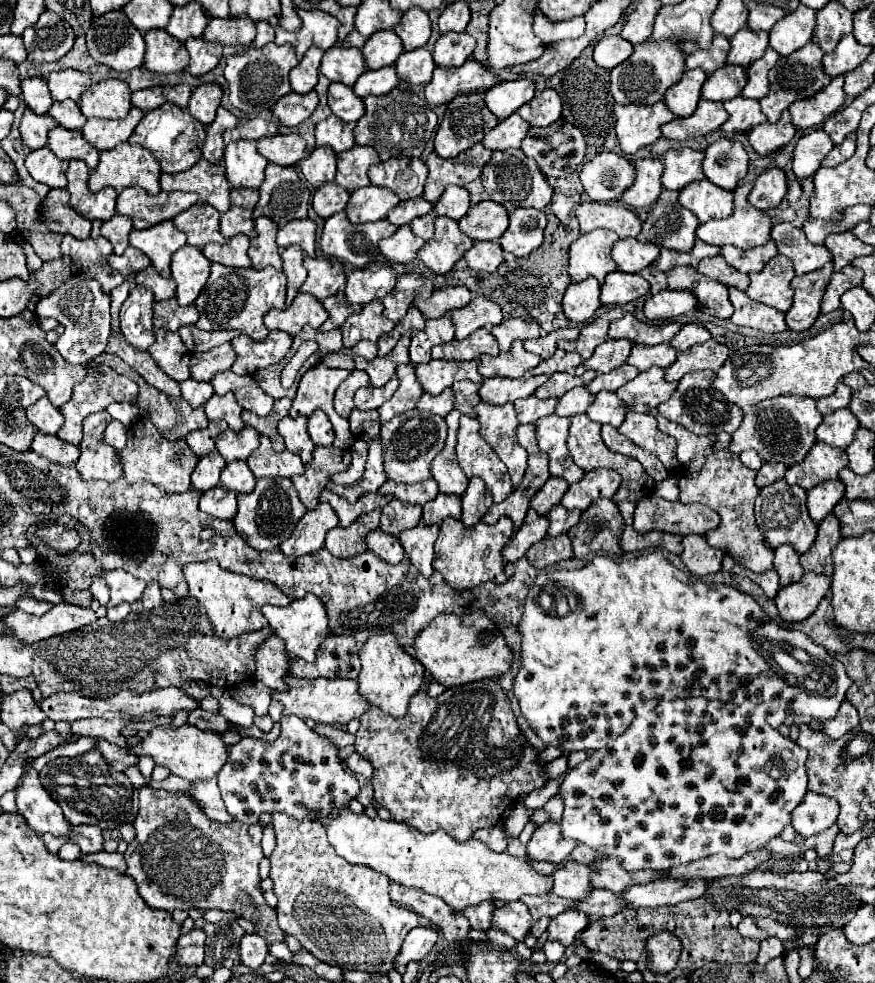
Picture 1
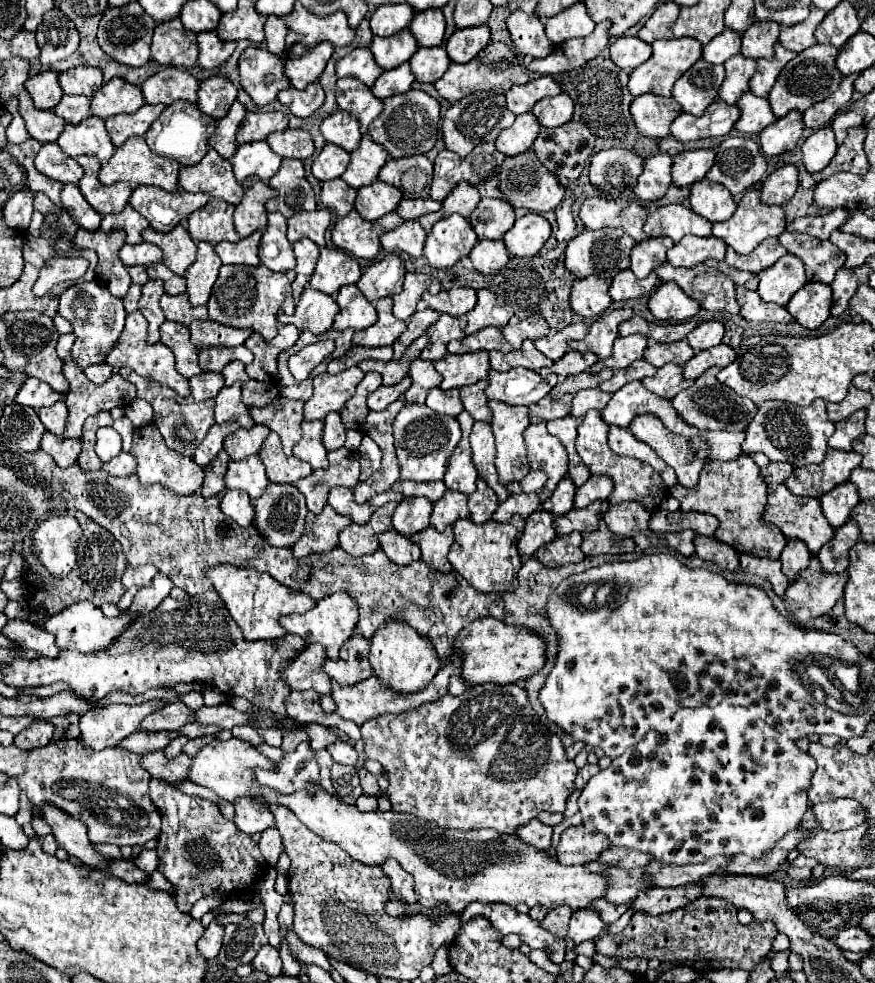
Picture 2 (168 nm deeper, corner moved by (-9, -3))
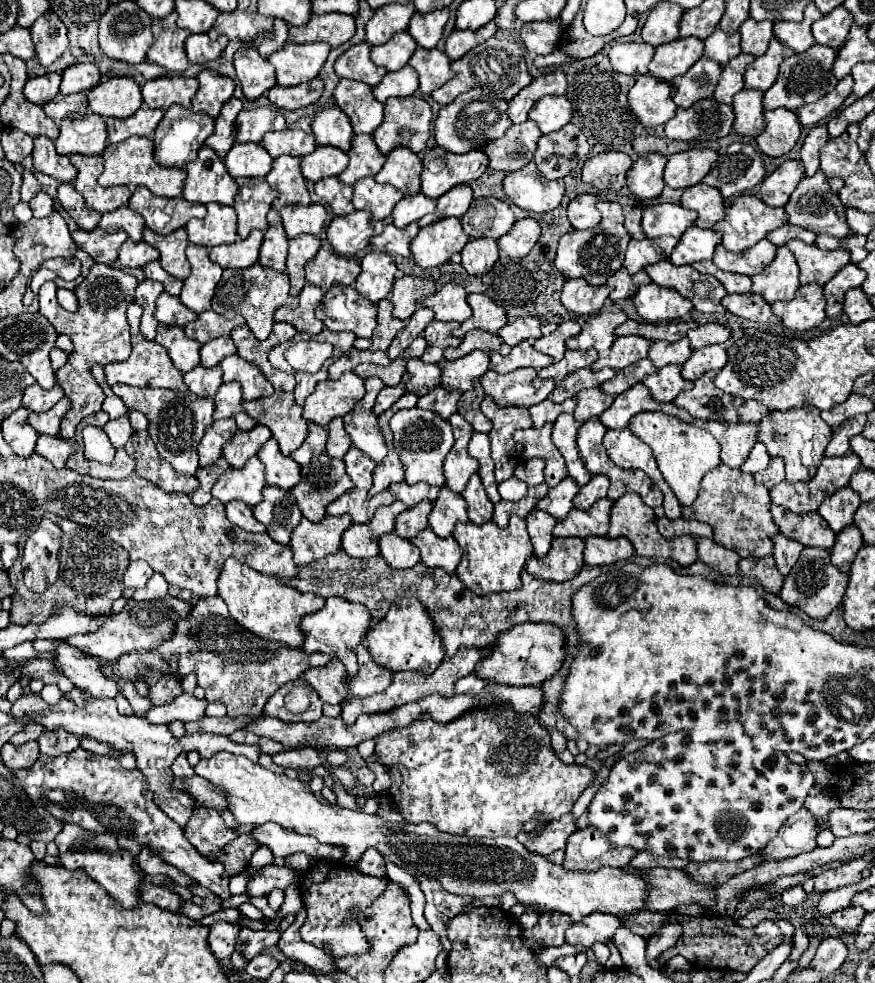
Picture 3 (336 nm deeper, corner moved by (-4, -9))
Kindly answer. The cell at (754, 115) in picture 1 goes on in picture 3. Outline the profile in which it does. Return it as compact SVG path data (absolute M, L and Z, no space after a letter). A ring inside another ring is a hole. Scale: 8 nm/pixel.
M742 90L736 94L732 102L734 110L734 132L758 138L758 134L764 130L764 108L762 108L762 92L760 90Z

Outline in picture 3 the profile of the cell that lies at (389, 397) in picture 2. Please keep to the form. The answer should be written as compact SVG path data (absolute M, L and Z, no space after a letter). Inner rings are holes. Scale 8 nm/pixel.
M406 372L404 376L402 376L402 382L398 384L398 386L392 386L392 388L384 388L380 394L378 394L378 398L376 398L376 404L374 404L374 414L376 416L380 416L382 412L386 412L404 392L406 392L406 382L410 380L410 374Z

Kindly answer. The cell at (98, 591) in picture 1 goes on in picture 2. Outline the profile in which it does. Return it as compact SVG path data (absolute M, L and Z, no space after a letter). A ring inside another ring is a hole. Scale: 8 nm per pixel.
M157 574L147 588L143 588L143 590L139 590L139 592L135 594L133 606L131 606L127 612L147 614L147 612L155 610L155 608L163 602L163 598L169 596L169 590L171 590L171 588L173 588L173 582L171 582L165 574Z

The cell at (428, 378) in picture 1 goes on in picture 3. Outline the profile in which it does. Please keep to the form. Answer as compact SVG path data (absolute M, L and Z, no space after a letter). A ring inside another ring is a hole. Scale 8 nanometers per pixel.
M472 352L460 360L442 362L442 388L444 390L472 390L476 378L486 374L490 368L490 358L486 352Z

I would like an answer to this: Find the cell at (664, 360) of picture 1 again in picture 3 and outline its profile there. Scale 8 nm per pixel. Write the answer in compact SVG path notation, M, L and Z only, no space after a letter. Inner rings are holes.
M686 336L674 344L664 342L664 340L652 342L650 350L648 350L648 358L654 362L656 368L664 368L668 364L682 366L686 362L686 358L690 358L690 354L692 354L692 348L690 348L690 340Z

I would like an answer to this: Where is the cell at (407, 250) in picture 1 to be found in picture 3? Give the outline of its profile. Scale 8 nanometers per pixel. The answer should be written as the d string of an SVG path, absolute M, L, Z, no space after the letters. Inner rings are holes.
M388 224L382 234L372 238L370 244L380 252L410 256L410 242L418 234L418 230L418 224L408 224L406 228L396 228L394 224Z

